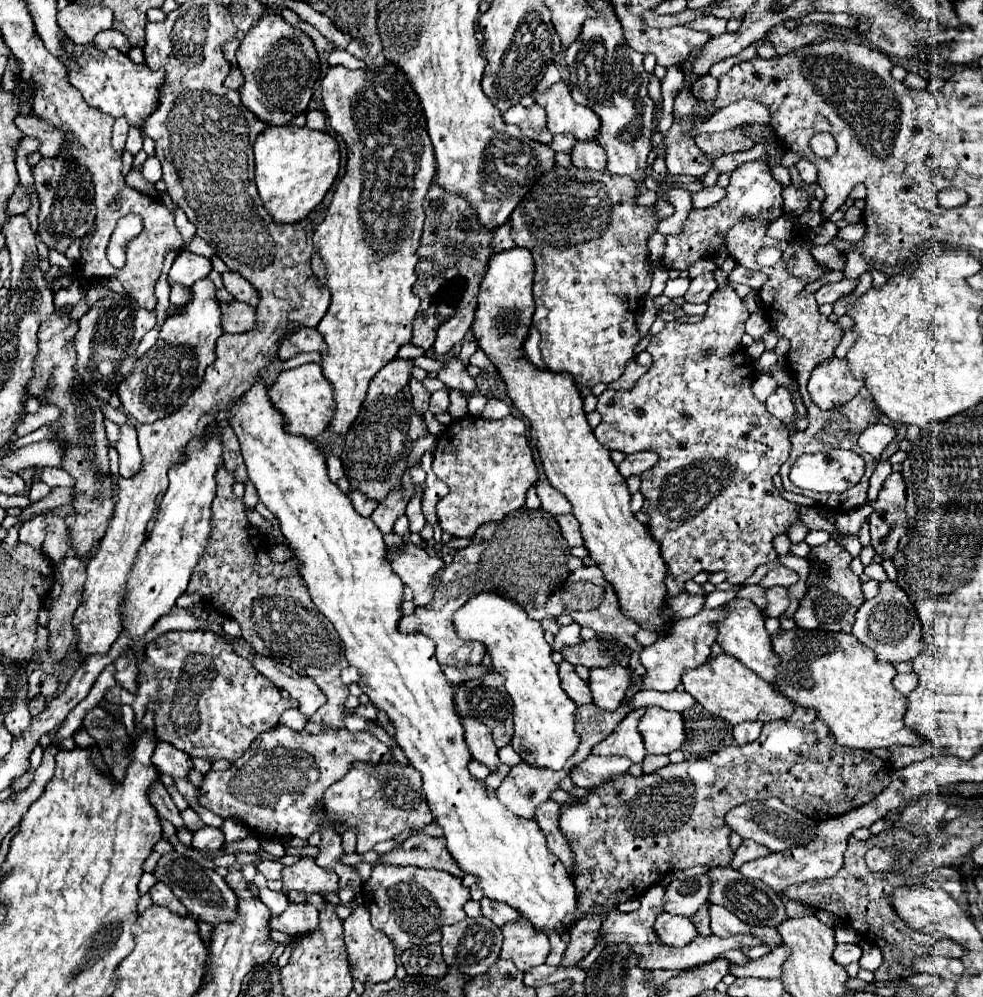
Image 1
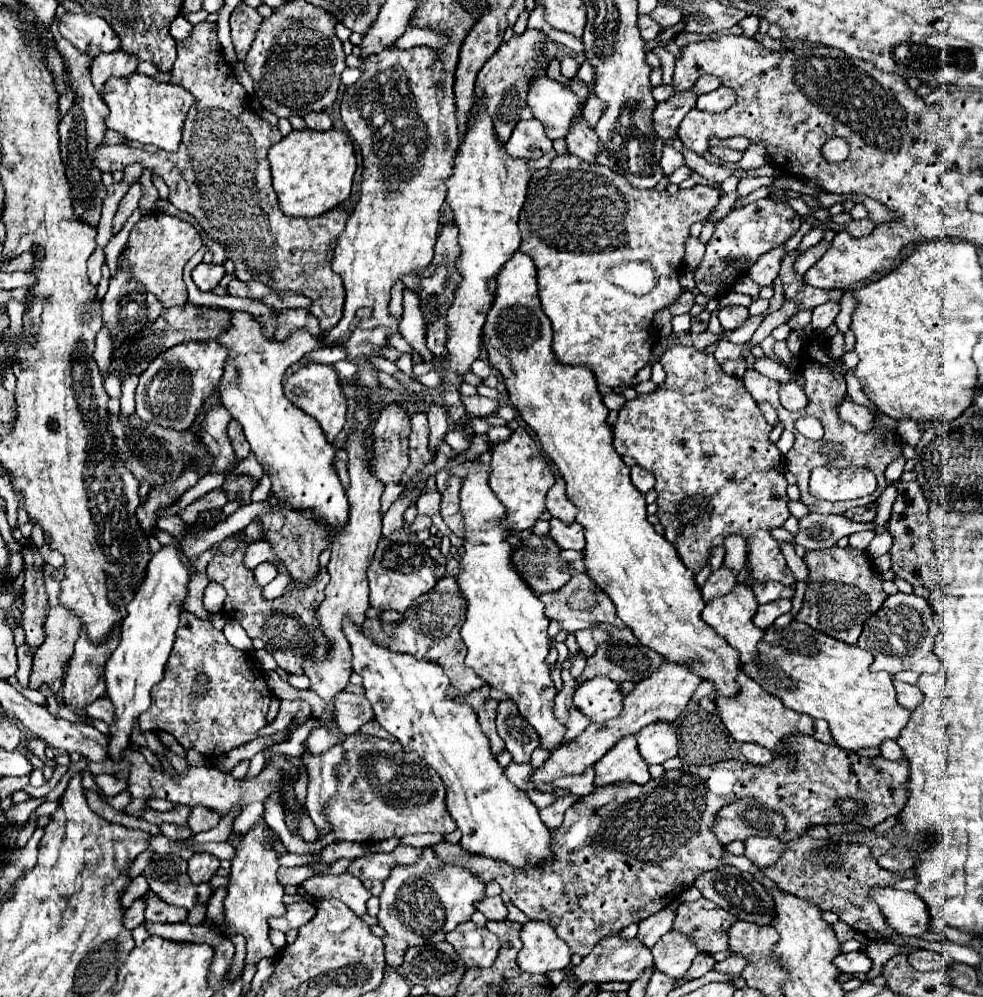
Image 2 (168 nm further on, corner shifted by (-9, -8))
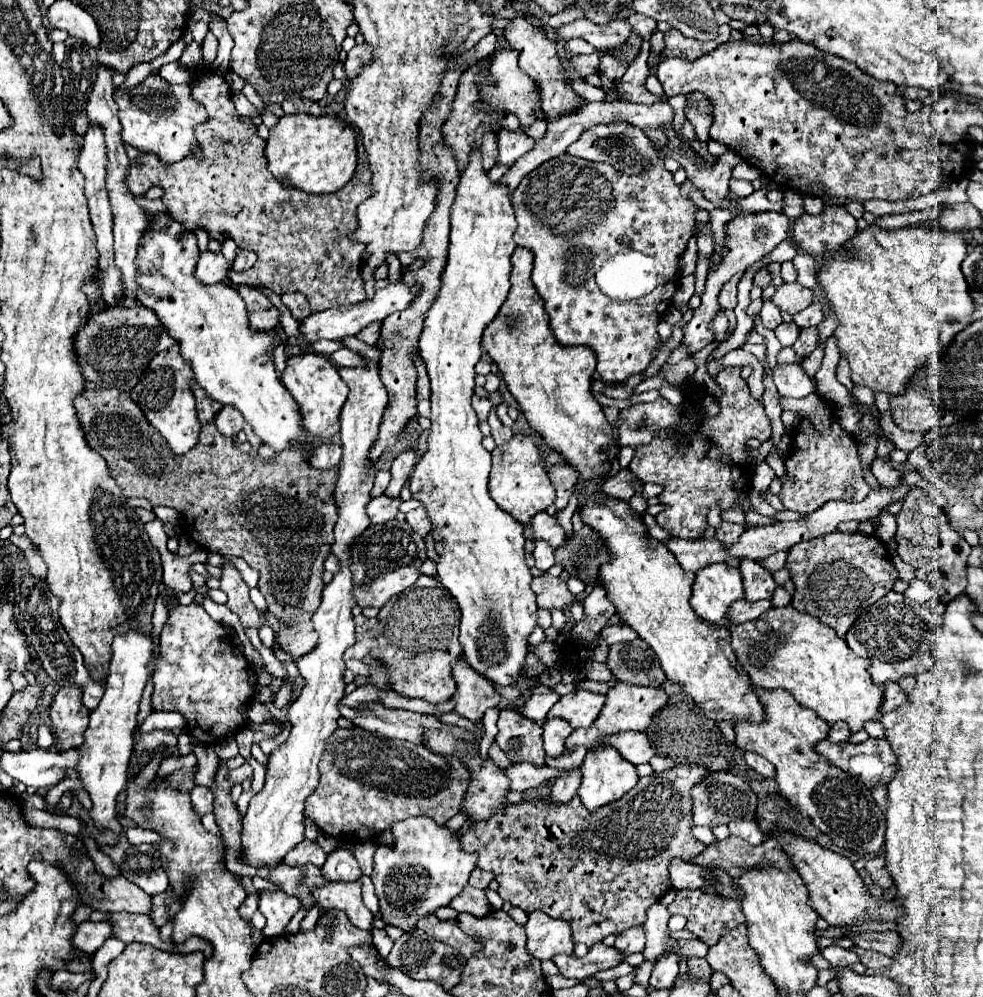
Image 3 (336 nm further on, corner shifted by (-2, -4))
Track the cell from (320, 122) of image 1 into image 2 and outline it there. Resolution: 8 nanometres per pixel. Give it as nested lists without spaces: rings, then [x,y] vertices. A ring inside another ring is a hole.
[[[324,112],[306,114],[304,120],[306,120],[306,126],[308,126],[308,128],[314,128],[314,130],[322,130],[322,132],[324,132],[324,130],[332,128],[332,122],[330,122],[330,118],[328,118]]]

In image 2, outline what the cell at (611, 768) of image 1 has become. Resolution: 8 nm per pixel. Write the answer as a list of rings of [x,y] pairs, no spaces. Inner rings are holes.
[[[590,766],[588,770],[584,770],[582,774],[576,774],[576,776],[564,776],[564,778],[558,778],[556,782],[552,782],[552,786],[556,788],[566,788],[570,790],[572,794],[576,796],[586,796],[590,792],[596,790],[596,774],[594,774],[594,768]]]

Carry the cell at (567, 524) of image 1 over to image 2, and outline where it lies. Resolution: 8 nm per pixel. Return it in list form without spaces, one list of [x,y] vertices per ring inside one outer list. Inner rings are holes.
[[[552,518],[550,520],[550,536],[564,550],[584,550],[584,528],[578,522],[564,524],[562,520]]]

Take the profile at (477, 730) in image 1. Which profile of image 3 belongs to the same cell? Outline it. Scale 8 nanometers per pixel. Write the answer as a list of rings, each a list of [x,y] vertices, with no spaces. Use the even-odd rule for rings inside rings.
[[[459,656],[457,662],[451,666],[451,674],[457,682],[457,690],[453,694],[455,700],[455,712],[465,716],[471,722],[481,720],[483,712],[487,708],[493,708],[499,704],[499,694],[493,688],[493,682],[489,678],[481,678],[477,670],[473,670],[465,656]]]

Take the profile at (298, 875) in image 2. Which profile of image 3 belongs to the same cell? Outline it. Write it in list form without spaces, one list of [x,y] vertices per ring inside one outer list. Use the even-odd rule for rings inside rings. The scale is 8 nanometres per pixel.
[[[305,838],[293,850],[289,850],[289,854],[283,858],[283,862],[289,866],[305,866],[305,864],[323,866],[325,858],[327,858],[327,854],[323,852],[323,848],[317,842]]]

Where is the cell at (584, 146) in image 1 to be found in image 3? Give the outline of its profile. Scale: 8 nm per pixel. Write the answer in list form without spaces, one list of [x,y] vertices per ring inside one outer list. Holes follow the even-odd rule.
[[[515,16],[513,20],[507,22],[507,26],[503,28],[503,38],[511,44],[513,50],[519,52],[519,66],[523,72],[527,72],[531,78],[539,80],[541,86],[541,102],[543,102],[543,110],[547,114],[547,122],[553,122],[565,114],[571,114],[573,108],[577,106],[577,102],[583,102],[583,98],[579,94],[575,94],[571,90],[571,86],[567,86],[561,78],[563,74],[567,74],[567,70],[563,68],[557,50],[553,46],[553,42],[547,38],[545,30],[529,24],[525,18]]]

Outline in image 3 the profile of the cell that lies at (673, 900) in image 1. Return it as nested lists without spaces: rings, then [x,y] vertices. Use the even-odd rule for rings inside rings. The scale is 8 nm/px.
[[[635,926],[635,928],[629,928],[629,930],[621,932],[615,938],[613,948],[621,950],[621,954],[625,954],[625,956],[635,954],[635,952],[643,952],[643,948],[645,948],[645,932],[643,932],[643,928]]]

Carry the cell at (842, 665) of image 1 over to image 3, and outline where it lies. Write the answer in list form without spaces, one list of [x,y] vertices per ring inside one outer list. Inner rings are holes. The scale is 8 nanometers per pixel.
[[[791,604],[783,608],[773,606],[765,614],[761,614],[761,618],[733,626],[731,628],[731,648],[755,686],[767,688],[767,690],[773,690],[773,688],[787,690],[789,694],[795,696],[795,700],[801,706],[817,712],[829,724],[843,720],[849,724],[851,732],[857,732],[863,728],[867,720],[877,720],[879,706],[883,700],[883,686],[873,684],[871,674],[867,672],[869,660],[853,654],[845,638],[839,638],[829,626],[821,624],[817,618],[797,612]]]

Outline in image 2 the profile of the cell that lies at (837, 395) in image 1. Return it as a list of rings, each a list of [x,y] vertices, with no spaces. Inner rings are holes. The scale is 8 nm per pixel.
[[[846,398],[838,406],[838,414],[840,414],[840,418],[844,418],[844,422],[852,424],[856,430],[868,430],[870,424],[872,424],[872,420],[874,420],[874,414],[870,412],[868,406],[856,404],[850,398]]]

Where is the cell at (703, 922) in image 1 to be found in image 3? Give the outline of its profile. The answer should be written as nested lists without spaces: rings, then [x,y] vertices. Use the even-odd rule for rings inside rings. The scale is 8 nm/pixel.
[[[701,890],[677,892],[675,902],[669,906],[671,914],[683,914],[687,918],[687,930],[695,932],[699,940],[713,946],[719,938],[745,924],[741,902],[733,898],[721,898]]]

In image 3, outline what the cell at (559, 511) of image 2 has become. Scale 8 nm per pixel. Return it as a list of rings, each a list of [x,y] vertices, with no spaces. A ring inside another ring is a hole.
[[[559,462],[553,466],[547,466],[547,474],[557,492],[555,506],[557,506],[557,510],[563,510],[573,494],[573,486],[577,482],[577,470],[573,470],[573,466],[569,466],[565,462]]]

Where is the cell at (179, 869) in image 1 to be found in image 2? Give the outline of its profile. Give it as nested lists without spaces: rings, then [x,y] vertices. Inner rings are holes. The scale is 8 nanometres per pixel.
[[[156,854],[142,874],[150,884],[150,890],[162,900],[192,910],[196,904],[206,904],[214,894],[214,888],[210,882],[192,886],[192,882],[188,882],[186,868],[188,864],[180,856]]]

